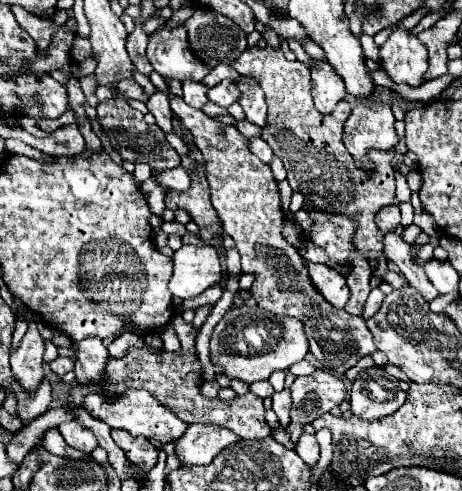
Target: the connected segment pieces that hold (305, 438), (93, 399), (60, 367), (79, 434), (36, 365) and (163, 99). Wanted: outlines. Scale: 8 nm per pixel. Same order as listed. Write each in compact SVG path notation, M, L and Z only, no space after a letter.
M302 434L298 440L298 446L296 446L296 452L304 460L304 464L312 468L320 458L320 446L318 446L314 434Z
M126 390L120 398L116 398L112 402L104 394L88 394L84 398L84 408L94 418L104 420L112 428L128 430L134 436L154 438L154 440L160 440L162 444L178 440L184 434L184 430L188 428L186 422L182 422L172 410L166 410L166 406L162 402L158 402L152 394L148 394L148 390Z
M56 358L54 362L50 362L50 368L52 368L52 372L56 372L58 376L62 376L62 374L66 374L66 372L70 372L72 368L74 368L74 360L72 358Z
M76 420L60 424L58 430L60 430L60 434L64 436L66 444L72 446L72 448L76 448L76 450L82 450L82 452L90 454L90 452L98 446L96 436L94 436L86 426L80 426Z
M28 322L28 332L24 334L20 346L10 356L14 378L26 390L36 390L40 380L44 378L42 356L44 356L44 338L40 336L36 322Z
M156 90L156 92L150 96L150 100L148 100L146 106L148 106L150 112L154 114L156 124L158 124L166 134L172 132L172 110L170 110L170 106L168 106L168 96L166 96L164 92Z

